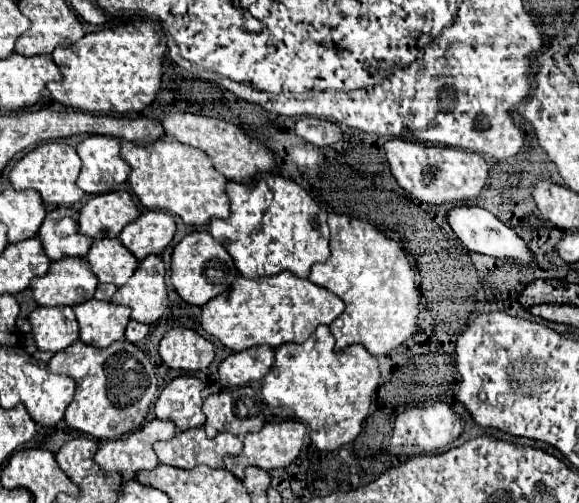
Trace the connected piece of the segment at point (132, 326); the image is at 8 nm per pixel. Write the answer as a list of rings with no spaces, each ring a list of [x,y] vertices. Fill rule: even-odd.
[[[130,321],[128,323],[128,327],[126,327],[126,335],[124,335],[124,339],[126,341],[130,341],[130,343],[138,343],[140,339],[144,339],[146,337],[146,333],[148,333],[148,325],[144,325],[144,323],[138,323],[138,321]]]

